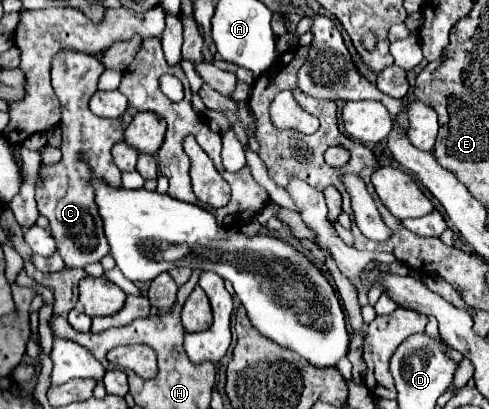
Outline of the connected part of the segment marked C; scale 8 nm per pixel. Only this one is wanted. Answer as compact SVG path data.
M80 51L56 53L52 59L52 87L62 107L62 161L56 165L40 165L36 177L36 201L44 217L50 219L52 237L56 239L58 251L66 267L86 267L88 263L100 261L110 253L110 245L104 235L102 217L94 203L92 181L102 179L112 187L122 187L122 173L112 161L112 147L124 139L120 119L96 117L88 109L92 93L96 93L98 77L104 65L92 55Z

